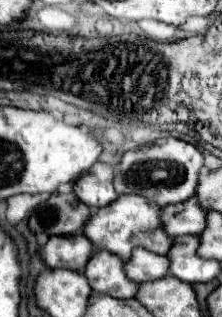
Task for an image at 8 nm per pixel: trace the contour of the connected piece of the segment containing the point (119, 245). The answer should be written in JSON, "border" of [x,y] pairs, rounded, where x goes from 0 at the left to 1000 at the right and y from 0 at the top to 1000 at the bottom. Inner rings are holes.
{"border":[[[550,615],[477,653],[414,659],[405,703],[387,703],[369,735],[405,754],[405,767],[423,767],[432,785],[477,785],[559,823],[586,817],[604,779],[649,779],[712,804],[748,804],[757,785],[775,779],[775,754],[748,741],[748,729],[721,710],[721,666],[730,653],[676,640],[658,621]]]}

